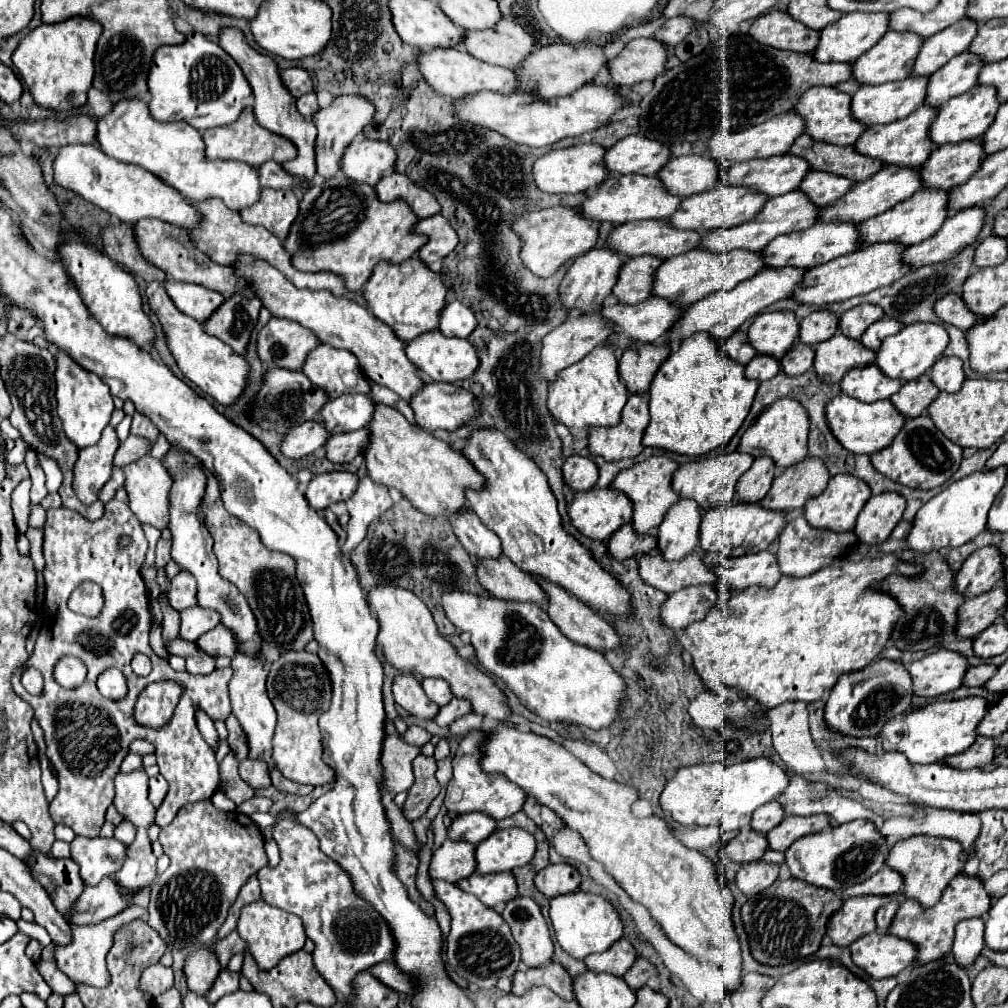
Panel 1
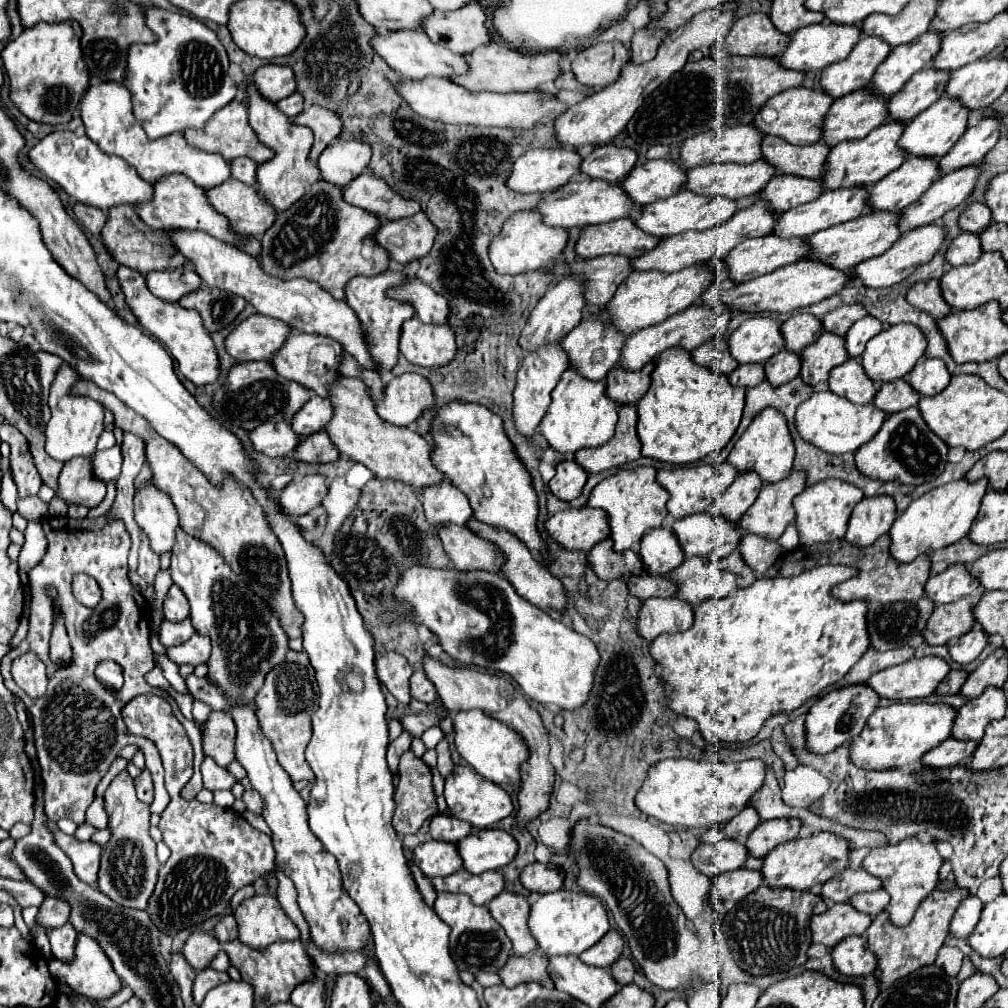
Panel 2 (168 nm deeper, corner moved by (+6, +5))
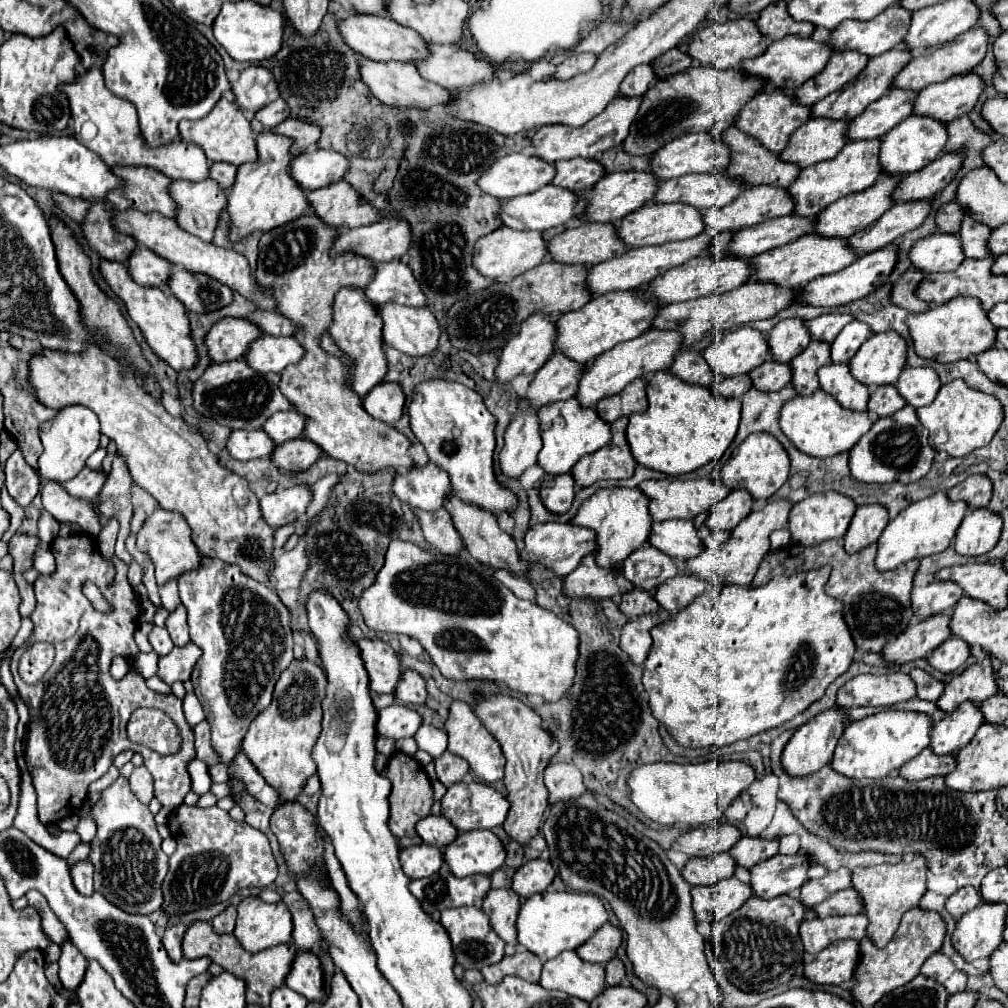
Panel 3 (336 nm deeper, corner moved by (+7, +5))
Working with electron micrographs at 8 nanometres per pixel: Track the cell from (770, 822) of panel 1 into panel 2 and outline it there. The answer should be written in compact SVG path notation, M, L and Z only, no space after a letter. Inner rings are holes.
M751 805L751 807L745 807L739 815L735 815L735 817L725 825L725 837L727 837L727 839L745 841L759 823L761 823L761 821L759 821L757 809L755 809L753 805Z

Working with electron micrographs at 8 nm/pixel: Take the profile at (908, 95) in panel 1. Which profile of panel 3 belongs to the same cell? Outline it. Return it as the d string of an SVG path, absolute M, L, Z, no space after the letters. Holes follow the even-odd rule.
M810 119L794 137L790 137L790 145L778 157L786 163L794 163L800 169L816 165L820 161L836 157L838 149L846 145L844 129L846 121L832 121L832 119Z

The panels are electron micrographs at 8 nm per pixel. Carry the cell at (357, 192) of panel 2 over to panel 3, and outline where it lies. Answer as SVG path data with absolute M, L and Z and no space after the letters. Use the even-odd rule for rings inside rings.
M344 181L310 191L306 199L312 213L330 227L352 229L382 219L382 215Z

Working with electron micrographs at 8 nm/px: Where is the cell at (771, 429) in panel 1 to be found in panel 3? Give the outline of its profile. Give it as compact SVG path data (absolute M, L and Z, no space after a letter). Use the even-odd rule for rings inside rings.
M752 433L746 441L742 441L734 449L732 457L722 467L720 481L732 491L744 489L756 501L764 501L764 499L770 499L786 483L788 469L790 469L790 461L788 461L788 453L784 451L784 447L768 433Z

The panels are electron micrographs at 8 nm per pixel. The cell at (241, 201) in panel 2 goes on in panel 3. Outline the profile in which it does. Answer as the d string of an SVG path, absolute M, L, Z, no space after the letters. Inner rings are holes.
M172 181L168 187L176 203L176 223L184 231L212 241L218 215L226 209L226 193L214 181Z

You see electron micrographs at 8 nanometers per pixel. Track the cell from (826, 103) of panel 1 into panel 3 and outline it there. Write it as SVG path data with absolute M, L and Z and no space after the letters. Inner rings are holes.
M766 87L764 91L756 93L752 97L752 101L748 101L748 105L744 105L740 109L740 113L736 115L734 127L738 127L742 133L750 135L752 139L756 139L760 145L764 145L768 151L772 153L780 153L786 145L788 145L788 137L792 131L796 131L802 123L806 123L810 119L810 107L802 107L794 101L794 97L782 89L772 89Z

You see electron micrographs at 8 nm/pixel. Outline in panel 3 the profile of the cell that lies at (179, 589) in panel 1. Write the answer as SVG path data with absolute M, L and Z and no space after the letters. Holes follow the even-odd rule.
M182 605L170 613L170 617L166 621L166 629L168 629L176 647L184 647L190 641L188 623L186 623L186 609Z

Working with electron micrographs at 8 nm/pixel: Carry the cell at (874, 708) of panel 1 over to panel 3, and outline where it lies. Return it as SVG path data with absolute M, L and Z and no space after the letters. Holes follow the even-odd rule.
M836 707L830 709L826 713L816 715L814 719L810 719L806 725L798 727L792 735L792 739L786 743L784 751L782 751L782 767L788 775L792 777L804 777L804 775L814 775L818 773L818 769L822 769L822 765L830 763L832 755L834 755L834 747L842 735L842 729L846 725L846 715L844 709Z

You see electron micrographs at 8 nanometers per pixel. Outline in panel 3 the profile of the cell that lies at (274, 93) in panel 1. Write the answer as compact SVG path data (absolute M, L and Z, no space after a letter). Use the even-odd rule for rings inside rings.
M264 131L258 135L258 161L252 167L252 163L244 163L238 167L236 181L232 185L232 191L228 195L228 215L230 215L230 233L228 239L232 243L238 243L252 235L254 231L270 231L278 225L286 225L306 211L306 193L296 185L296 181L288 175L288 165L292 161L290 155L292 141L282 135L274 135L270 131Z

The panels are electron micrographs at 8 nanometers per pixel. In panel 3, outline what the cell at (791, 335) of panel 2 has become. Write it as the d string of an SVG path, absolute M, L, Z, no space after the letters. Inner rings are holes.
M782 319L770 333L770 355L778 363L790 363L810 343L810 333L802 319Z

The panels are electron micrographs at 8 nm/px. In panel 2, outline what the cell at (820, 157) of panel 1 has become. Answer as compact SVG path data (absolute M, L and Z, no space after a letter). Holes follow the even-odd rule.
M765 135L763 137L763 157L777 167L779 173L797 173L803 177L819 179L819 173L823 173L823 161L827 161L827 153L831 151L829 145L823 145L823 141L807 147L791 145L787 141L781 141L781 137Z

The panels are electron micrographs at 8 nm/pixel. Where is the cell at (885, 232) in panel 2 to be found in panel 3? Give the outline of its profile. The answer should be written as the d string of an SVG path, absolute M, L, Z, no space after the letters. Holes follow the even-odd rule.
M810 233L782 247L756 255L752 259L754 259L754 269L758 269L758 273L754 273L754 281L758 283L774 281L774 285L780 285L780 287L802 287L820 275L828 275L828 273L836 273L844 269L846 265L856 261L856 255L846 245L846 239L838 239L838 237L826 239L826 237L818 237Z

